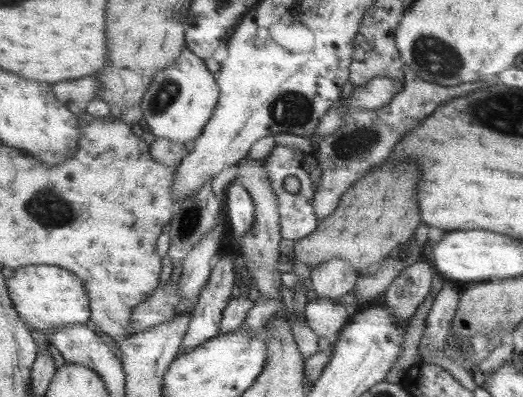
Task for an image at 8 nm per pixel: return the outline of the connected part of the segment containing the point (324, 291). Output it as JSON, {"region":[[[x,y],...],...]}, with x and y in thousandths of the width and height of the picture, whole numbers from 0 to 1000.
{"region":[[[631,652],[597,680],[595,728],[606,748],[648,753],[675,733],[688,690],[658,652]]]}

